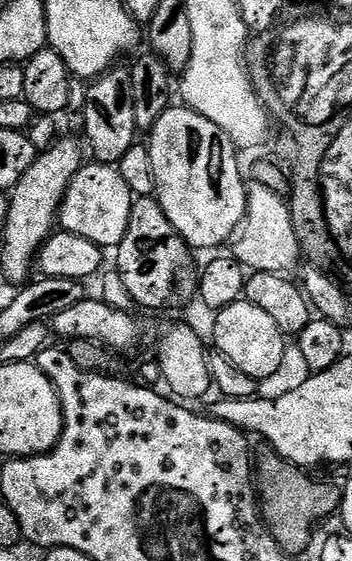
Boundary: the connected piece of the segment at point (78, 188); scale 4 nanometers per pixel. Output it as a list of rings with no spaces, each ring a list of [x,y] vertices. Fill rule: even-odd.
[[[82,164],[81,170],[71,179],[67,195],[61,200],[59,225],[64,232],[83,235],[83,239],[91,239],[96,245],[116,247],[123,235],[127,235],[135,198],[127,183],[123,183],[123,175],[119,175],[116,165],[92,164]]]

